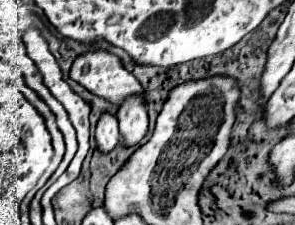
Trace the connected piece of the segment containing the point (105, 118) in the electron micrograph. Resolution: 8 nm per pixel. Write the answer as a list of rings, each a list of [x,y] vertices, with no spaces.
[[[103,112],[97,120],[97,128],[95,128],[95,140],[101,152],[109,152],[117,146],[121,134],[119,134],[119,126],[117,126],[117,118],[111,112]]]

